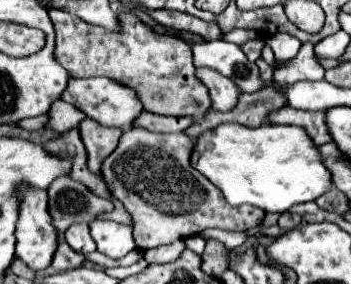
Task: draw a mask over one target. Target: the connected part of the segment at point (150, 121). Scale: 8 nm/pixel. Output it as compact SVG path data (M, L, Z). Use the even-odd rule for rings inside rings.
M142 112L138 116L138 120L134 120L132 126L146 128L150 132L182 132L190 126L190 122L192 122L192 118L188 118L188 116L174 118L174 116L158 116L158 114Z

